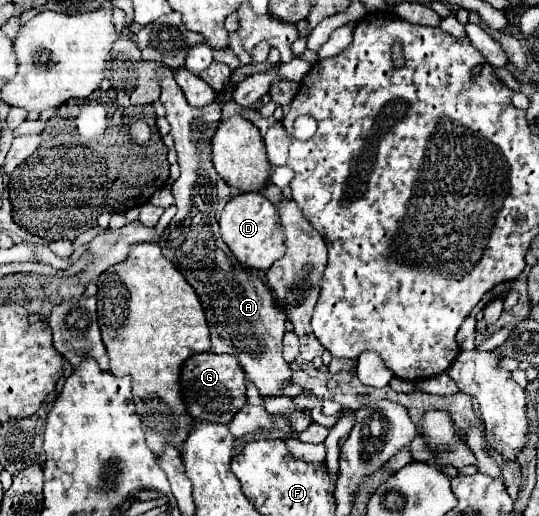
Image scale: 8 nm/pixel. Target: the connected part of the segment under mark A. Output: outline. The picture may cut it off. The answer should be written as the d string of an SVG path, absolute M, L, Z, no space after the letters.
M161 65L161 69L157 73L161 75L161 99L159 101L167 109L167 121L171 123L171 135L175 139L175 149L177 149L179 167L181 167L179 179L171 185L175 205L177 205L179 211L173 217L173 221L169 223L169 227L163 229L157 243L163 249L163 255L185 275L187 283L199 295L203 309L205 309L205 315L207 315L209 329L211 329L211 351L235 355L239 359L239 363L243 365L247 379L255 381L261 397L279 397L279 395L283 395L283 385L289 383L291 375L293 375L293 371L289 369L289 363L283 359L283 335L285 335L287 315L285 315L283 309L279 309L269 287L265 287L259 277L249 273L249 269L243 267L233 257L231 249L223 243L221 233L219 233L219 221L217 221L219 199L217 199L217 193L215 193L215 183L219 181L219 175L217 175L217 171L211 163L211 139L213 139L213 135L215 135L215 131L221 123L221 113L223 113L221 95L223 95L223 91L217 95L217 99L211 105L207 105L203 109L195 109L185 101L185 95L181 93L179 85L175 83L171 69Z

